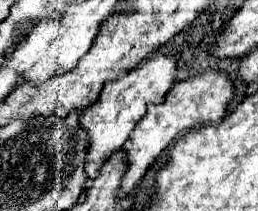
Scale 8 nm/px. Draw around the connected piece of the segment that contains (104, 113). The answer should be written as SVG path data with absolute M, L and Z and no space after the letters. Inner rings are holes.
M159 55L159 57L143 61L137 69L125 73L117 81L105 83L99 101L93 103L91 107L87 107L79 115L79 125L87 131L87 139L89 139L87 163L85 163L87 185L83 185L81 195L85 195L85 191L91 187L91 183L99 175L99 169L103 167L105 159L109 159L115 151L119 151L123 147L123 143L129 139L129 133L139 123L139 119L145 115L147 103L163 101L165 93L171 89L173 79L175 79L175 73L177 73L175 65L177 65L177 57L173 57L173 55Z

